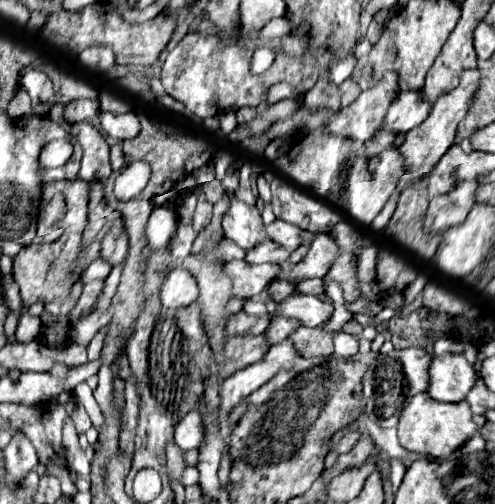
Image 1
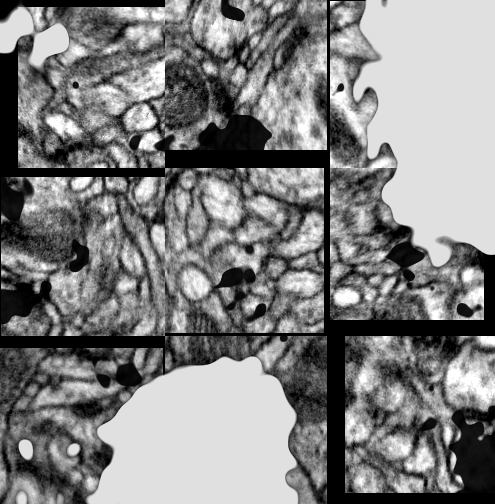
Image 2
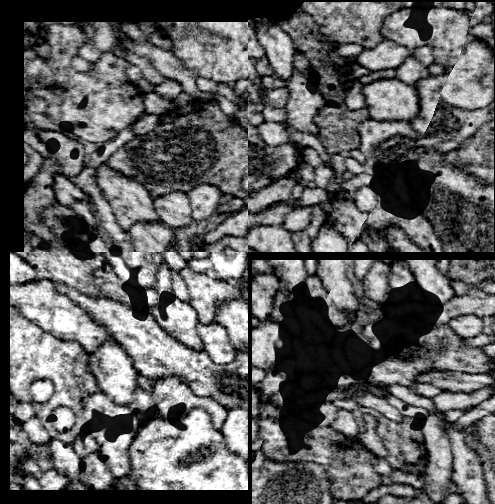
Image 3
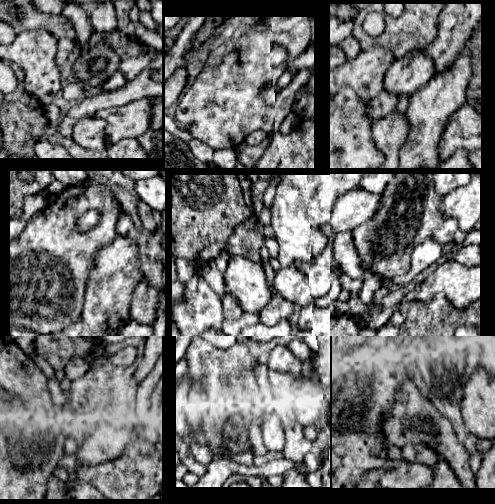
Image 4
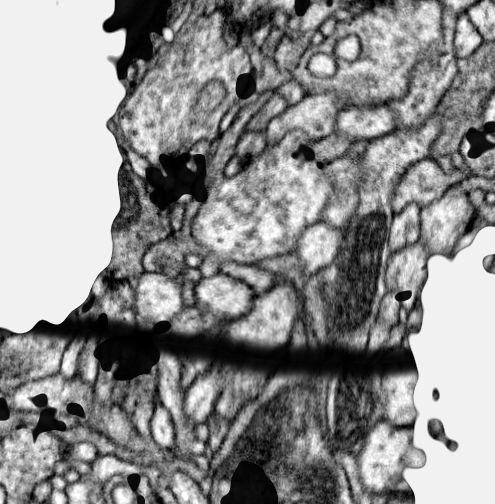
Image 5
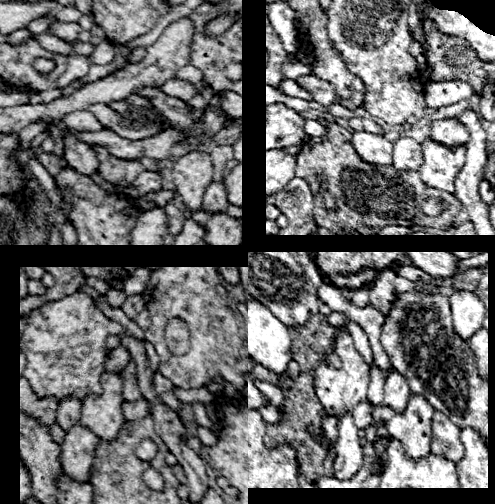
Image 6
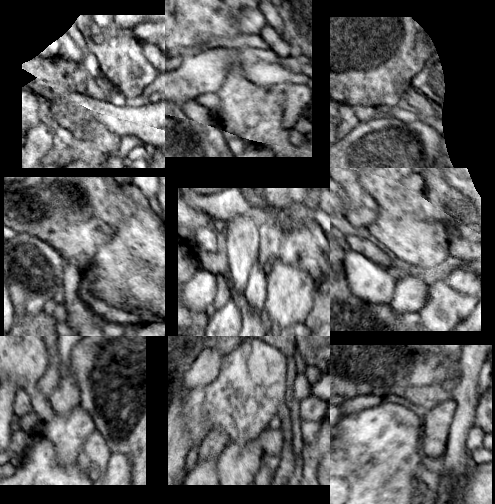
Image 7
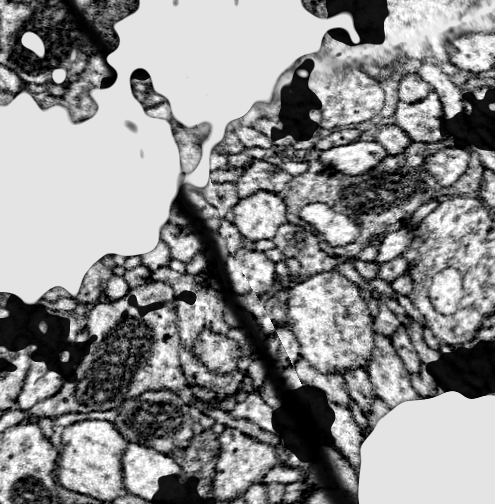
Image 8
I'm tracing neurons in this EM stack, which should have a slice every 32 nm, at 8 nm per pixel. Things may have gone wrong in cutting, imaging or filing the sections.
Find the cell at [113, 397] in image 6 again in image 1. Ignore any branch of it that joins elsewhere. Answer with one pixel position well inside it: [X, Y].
[366, 117]

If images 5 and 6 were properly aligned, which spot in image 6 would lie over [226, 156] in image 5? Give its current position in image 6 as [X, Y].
[125, 340]

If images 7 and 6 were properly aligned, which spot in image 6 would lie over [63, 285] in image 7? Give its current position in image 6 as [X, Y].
[308, 278]

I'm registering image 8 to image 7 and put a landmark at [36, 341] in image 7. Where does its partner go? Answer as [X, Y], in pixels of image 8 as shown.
[251, 448]

